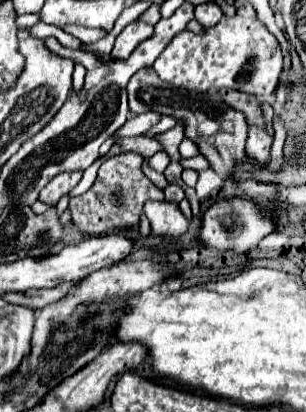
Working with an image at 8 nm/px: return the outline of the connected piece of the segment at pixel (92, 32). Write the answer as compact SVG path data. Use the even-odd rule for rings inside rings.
M68 25L68 27L64 27L64 31L68 31L70 35L78 37L78 39L84 41L84 43L92 43L92 41L104 39L104 31L98 31L98 29L86 29L86 27L78 27L78 25Z

